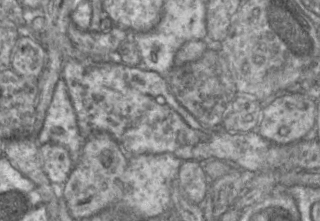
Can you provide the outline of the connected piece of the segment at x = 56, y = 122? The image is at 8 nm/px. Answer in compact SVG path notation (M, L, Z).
M63 78L56 84L44 124L37 135L39 145L56 143L65 147L75 165L85 144L77 123L77 116L71 103L67 85Z

